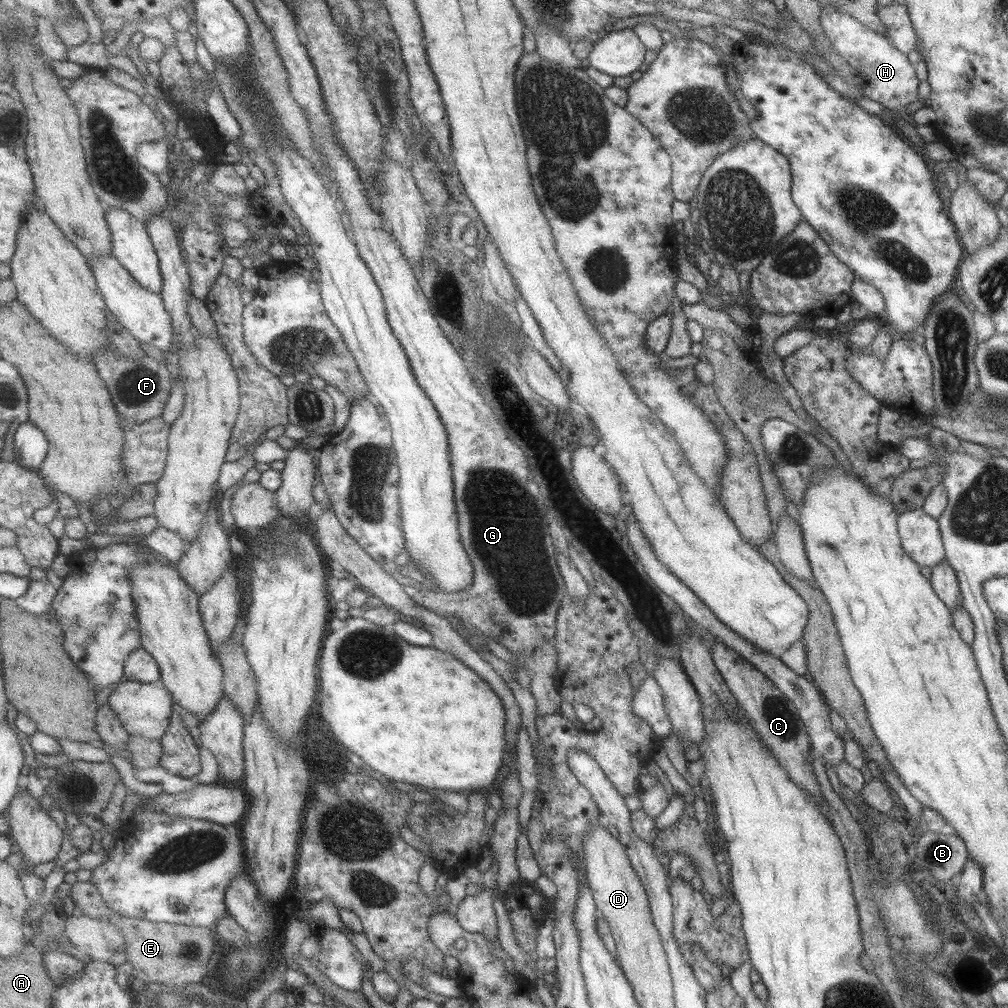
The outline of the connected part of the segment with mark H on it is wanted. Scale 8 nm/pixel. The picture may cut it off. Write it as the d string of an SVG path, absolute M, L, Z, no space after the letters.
M834 6L822 8L819 24L836 54L859 73L862 78L863 96L879 102L885 109L889 109L899 116L908 116L905 107L910 102L917 100L916 90L919 80L917 80L914 68L909 64L907 56L895 49L883 35L855 22L847 14L835 12Z

